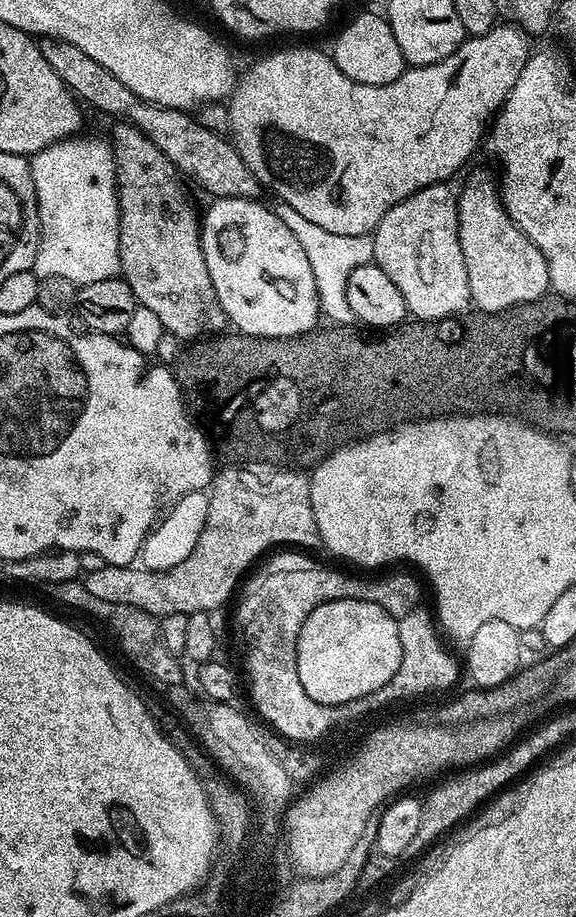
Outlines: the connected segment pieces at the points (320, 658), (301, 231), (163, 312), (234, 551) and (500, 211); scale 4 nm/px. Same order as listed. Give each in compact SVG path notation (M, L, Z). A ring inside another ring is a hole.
M335 600L318 606L302 622L302 630L298 634L298 682L302 682L302 690L314 698L319 704L340 704L354 702L363 696L373 694L394 674L398 674L402 662L402 642L400 641L400 625L374 602L360 600Z
M277 203L274 211L276 216L282 218L282 222L286 222L286 230L290 230L290 234L294 234L294 238L298 238L302 250L306 250L306 259L310 262L310 270L314 270L314 282L320 291L323 319L336 326L339 326L343 320L353 323L354 317L350 301L346 298L346 284L350 282L350 274L354 274L354 270L358 270L358 266L373 263L374 242L371 235L330 234L330 230L322 230L322 226L308 221L288 204Z
M120 122L110 135L116 163L116 192L120 207L120 270L134 290L136 303L154 310L164 330L182 342L188 336L219 328L224 312L206 270L200 241L201 213L184 193L185 181L168 156L133 124Z
M254 468L247 472L224 472L219 479L213 476L206 492L209 510L205 526L198 535L194 550L184 562L161 572L151 572L141 566L119 568L105 564L102 570L94 570L83 577L86 590L90 590L94 598L134 606L157 618L183 612L212 614L215 608L233 599L242 577L261 559L259 556L267 548L282 544L278 546L314 549L316 528L313 525L316 519L309 508L304 479L287 473L275 476L268 472L262 477L258 472Z
M472 176L464 184L464 189L459 189L458 199L458 240L462 242L462 258L466 258L466 274L470 278L470 294L472 295L472 304L479 311L496 312L500 308L504 308L504 304L512 304L515 300L528 300L528 296L537 296L540 288L550 288L548 283L548 267L546 266L546 258L542 254L542 250L538 250L538 246L534 246L534 242L530 242L530 238L526 238L526 234L522 234L522 230L513 220L508 217L508 212L504 208L504 203L500 201L500 189L497 183L486 176Z

